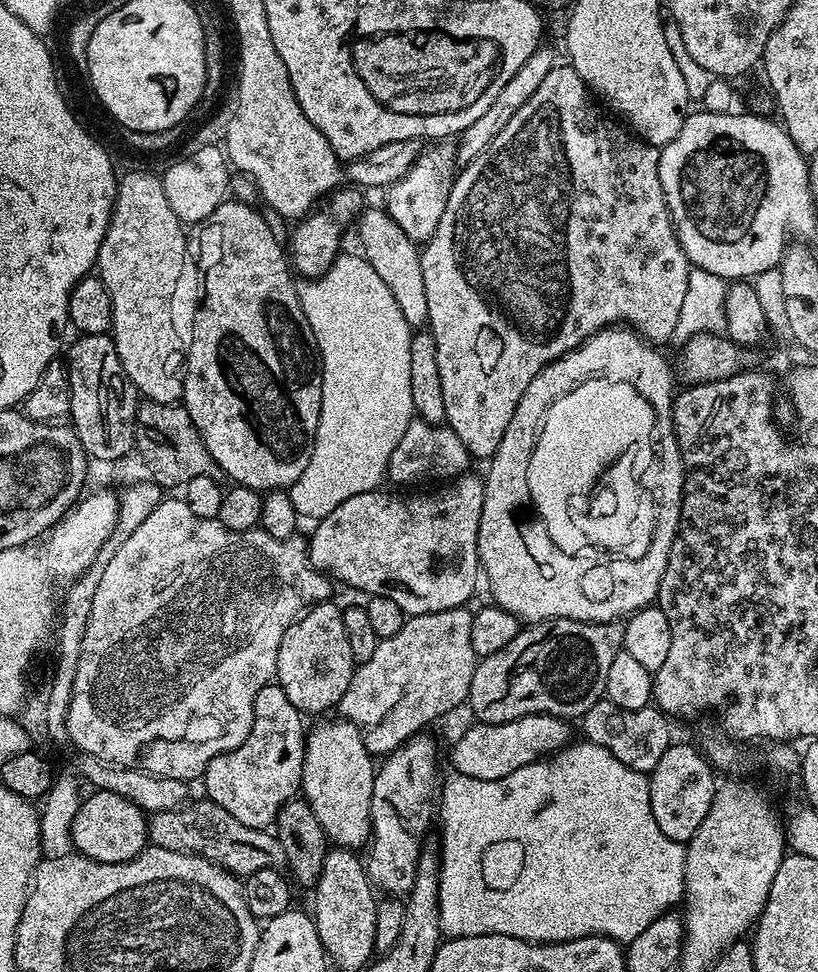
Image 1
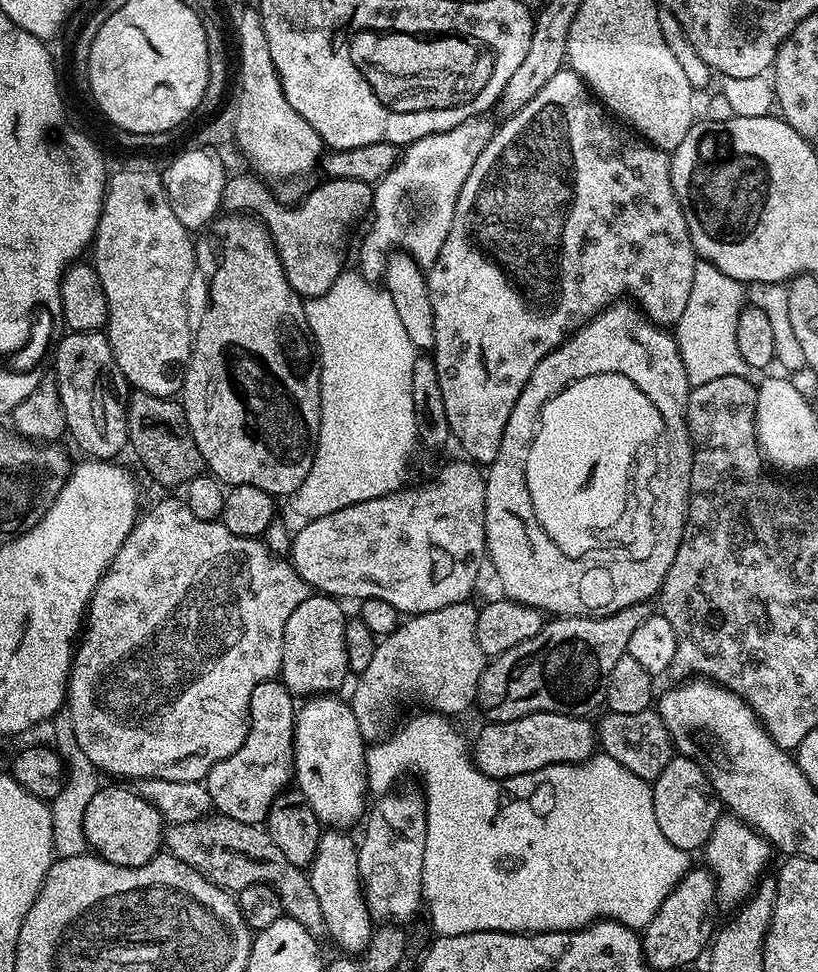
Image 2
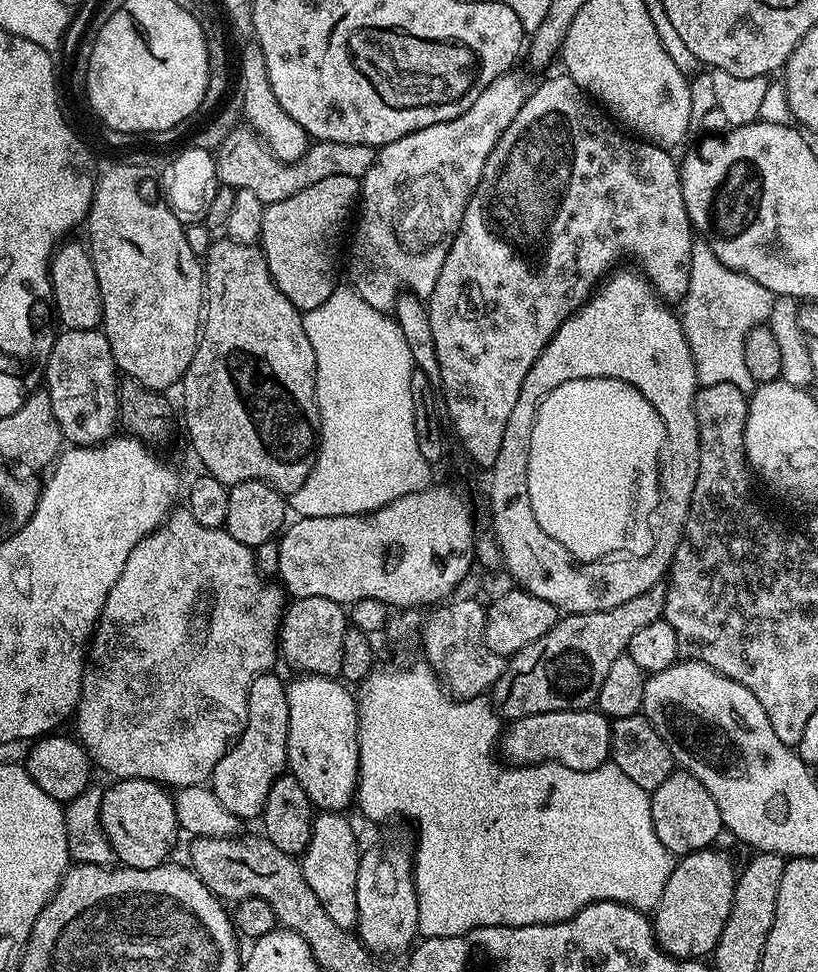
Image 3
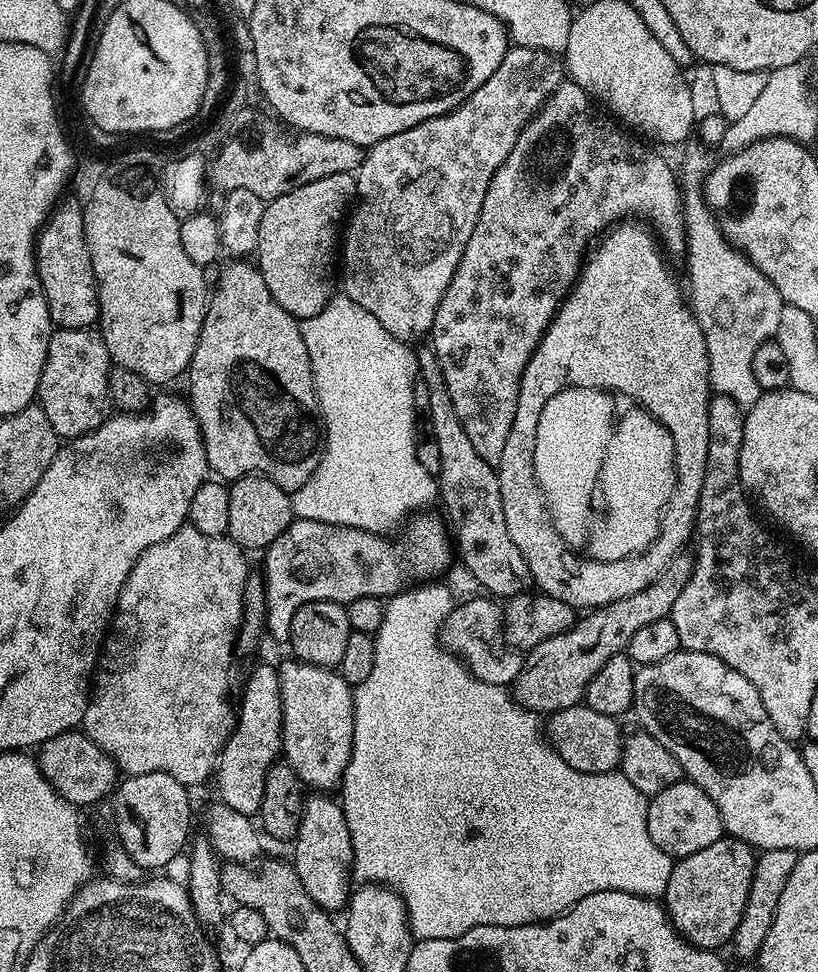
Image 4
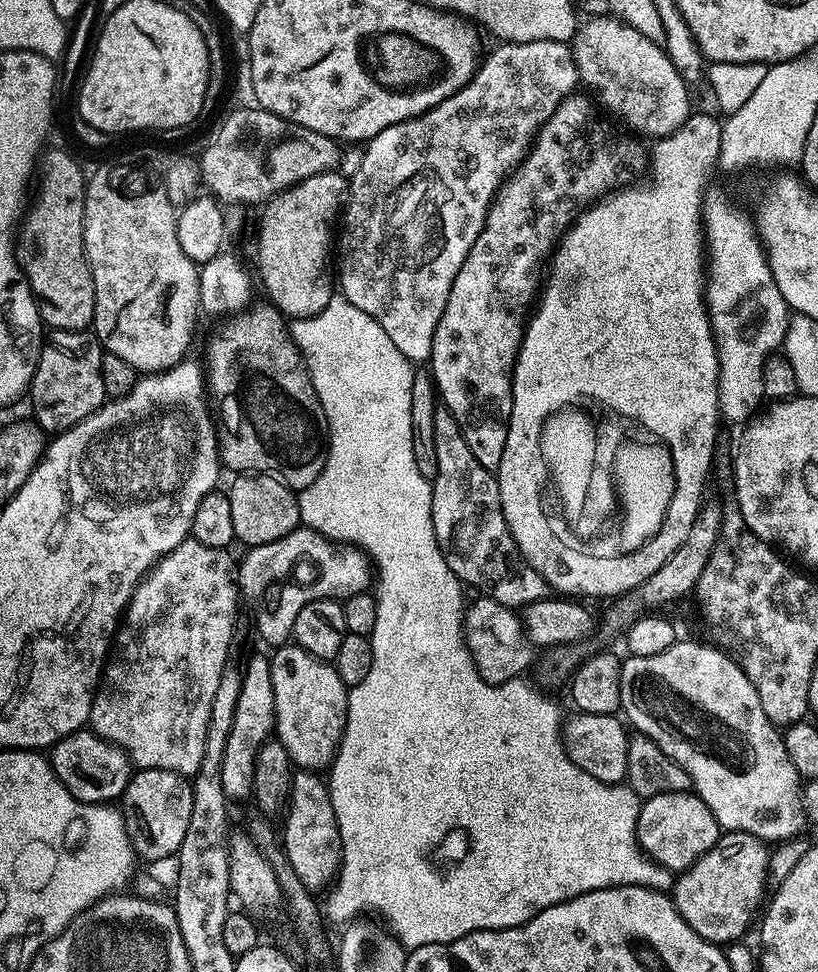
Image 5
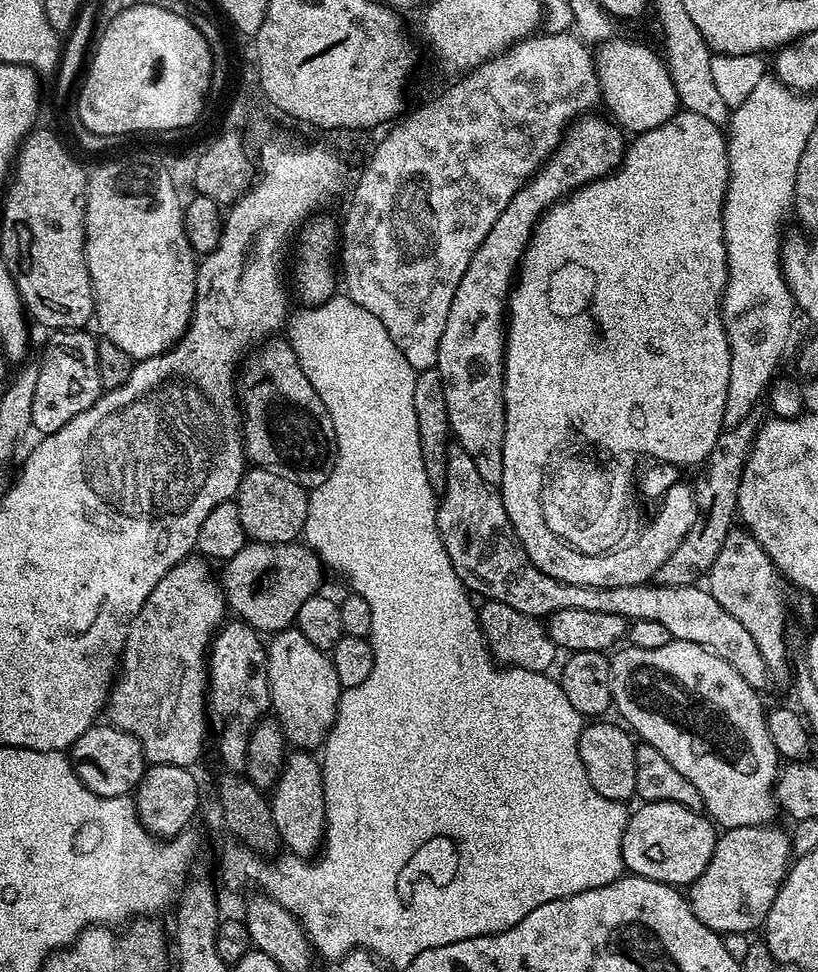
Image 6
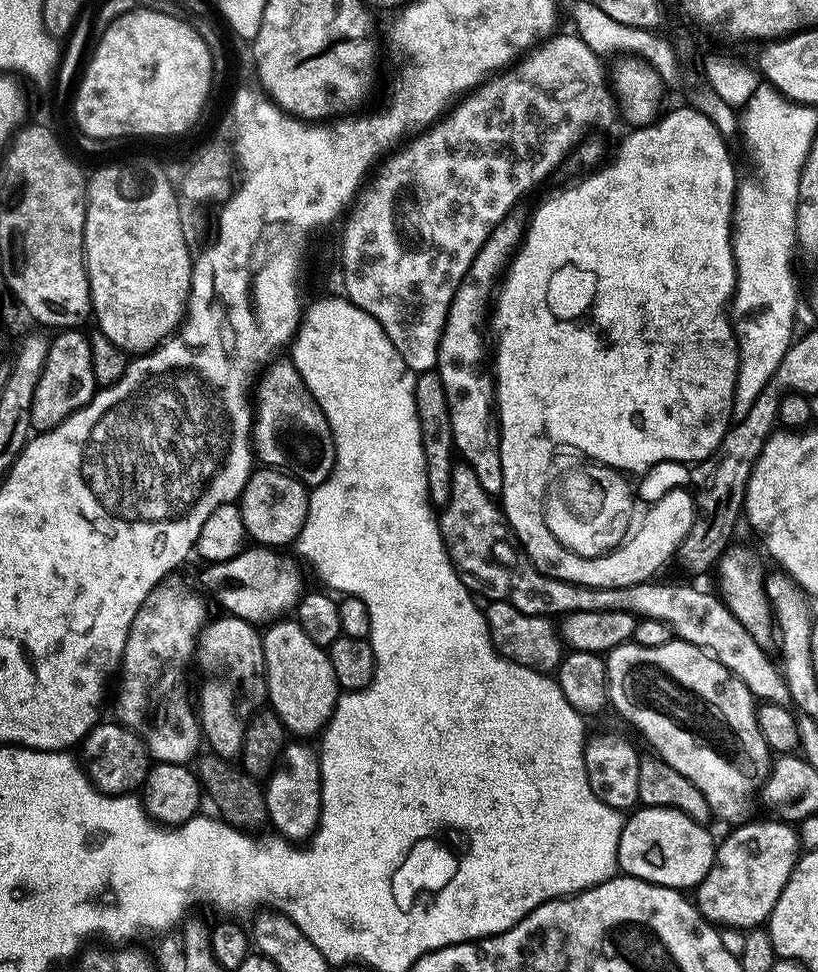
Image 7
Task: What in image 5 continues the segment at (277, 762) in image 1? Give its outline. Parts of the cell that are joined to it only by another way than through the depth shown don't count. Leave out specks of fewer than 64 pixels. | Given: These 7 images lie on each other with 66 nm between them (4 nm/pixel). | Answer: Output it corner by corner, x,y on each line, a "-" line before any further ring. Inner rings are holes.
252,656
243,665
242,692
234,710
234,724
230,726
230,738
226,738
226,750
222,758
222,790
229,801
249,799
254,782
254,762
258,750
270,739
276,727
274,710
274,682
270,678
270,660
265,656

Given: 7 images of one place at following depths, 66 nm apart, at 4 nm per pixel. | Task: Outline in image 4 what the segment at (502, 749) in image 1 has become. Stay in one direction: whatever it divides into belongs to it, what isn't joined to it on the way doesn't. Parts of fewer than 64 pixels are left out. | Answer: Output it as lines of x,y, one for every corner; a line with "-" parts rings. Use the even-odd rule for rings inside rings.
581,702
551,713
547,720
546,739
562,758
562,762
586,774
615,772
619,769
624,741
621,725
616,725
619,724
617,717
600,714

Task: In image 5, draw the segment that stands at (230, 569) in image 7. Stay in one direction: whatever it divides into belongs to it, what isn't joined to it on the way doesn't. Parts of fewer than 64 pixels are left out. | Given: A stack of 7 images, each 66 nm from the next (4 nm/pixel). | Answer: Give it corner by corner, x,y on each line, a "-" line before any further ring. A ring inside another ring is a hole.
303,526
286,534
286,538
278,538
278,542
266,542
257,548
248,548
245,553
244,561
241,564
239,561
235,569
238,592
243,603
245,600
252,611
257,634
271,646
283,646
292,640
294,618
298,618
302,606
315,600
347,598
359,592
367,592
374,580
373,565
359,547
335,543
327,540
321,532

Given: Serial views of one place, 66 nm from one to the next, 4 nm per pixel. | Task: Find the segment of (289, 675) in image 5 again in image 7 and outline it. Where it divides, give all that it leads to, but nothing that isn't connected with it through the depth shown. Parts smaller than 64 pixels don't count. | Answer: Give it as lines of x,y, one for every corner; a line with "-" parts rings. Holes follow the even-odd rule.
280,618
269,623
268,629
263,629
262,639
264,642
264,669
268,672
268,695
267,703
273,712
278,714
285,729
292,732
296,738
312,738
323,729
332,711
336,708
336,702
342,695
340,684
334,678
334,666
330,666
330,658
325,649
318,647
302,630
302,626
294,618

